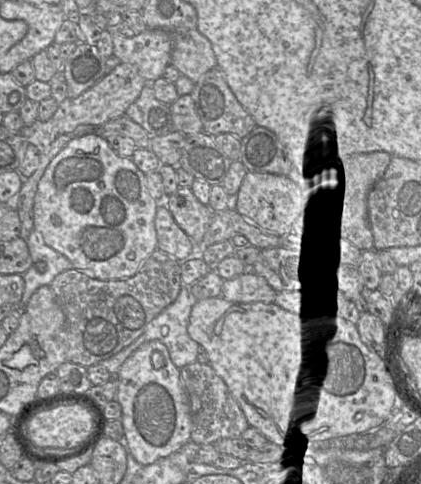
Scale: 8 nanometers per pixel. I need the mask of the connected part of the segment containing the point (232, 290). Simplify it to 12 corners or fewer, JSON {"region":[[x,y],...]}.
{"region":[[248,268],[224,280],[235,302],[274,302],[277,291]]}

